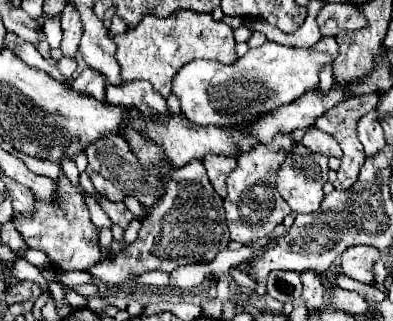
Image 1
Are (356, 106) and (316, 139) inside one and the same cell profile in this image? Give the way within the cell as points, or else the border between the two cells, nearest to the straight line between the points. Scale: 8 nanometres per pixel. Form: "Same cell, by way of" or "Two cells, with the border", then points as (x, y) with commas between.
Two cells, with the border (314, 126), (327, 132), (337, 140), (343, 152), (341, 159)

